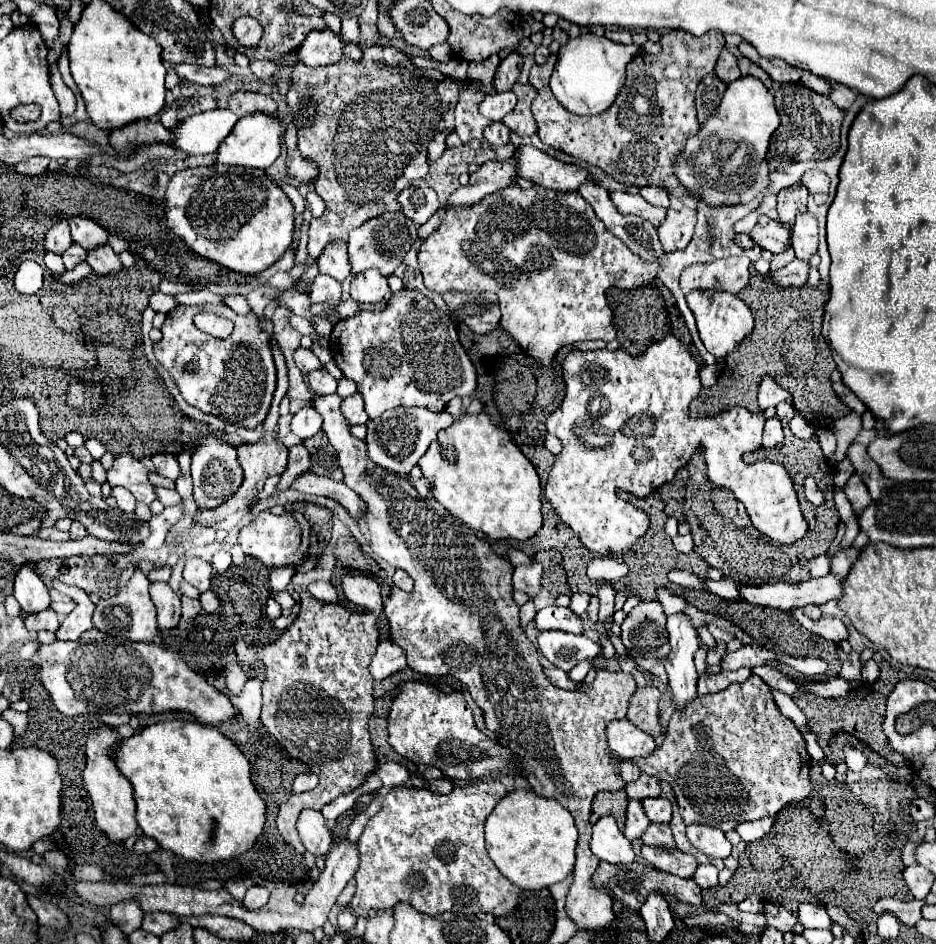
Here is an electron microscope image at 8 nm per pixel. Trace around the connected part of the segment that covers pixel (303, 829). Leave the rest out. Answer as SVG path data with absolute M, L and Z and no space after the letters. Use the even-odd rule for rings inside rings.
M303 810L297 822L297 830L305 848L313 856L325 856L333 848L333 836L321 812Z

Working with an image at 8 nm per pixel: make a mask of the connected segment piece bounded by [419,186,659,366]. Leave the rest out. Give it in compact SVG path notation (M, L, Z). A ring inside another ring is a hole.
M507 186L473 206L451 208L439 230L421 244L419 266L423 282L431 292L495 292L501 302L501 328L543 366L553 364L553 356L559 348L579 340L615 340L607 290L639 288L651 282L659 268L659 264L641 260L641 256L633 254L617 236L613 236L579 192L557 192L541 186L531 186L527 190Z

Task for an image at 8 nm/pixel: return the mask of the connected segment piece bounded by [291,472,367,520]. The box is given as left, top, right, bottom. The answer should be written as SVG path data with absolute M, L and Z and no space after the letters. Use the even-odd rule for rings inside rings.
M305 472L305 474L299 474L291 488L295 488L297 492L305 492L305 494L315 494L315 496L327 496L327 498L333 498L335 502L339 502L353 520L359 520L367 508L365 508L365 502L361 498L355 496L355 492L351 488L347 488L343 482L335 482L331 478L325 478L325 476L317 476L313 472Z

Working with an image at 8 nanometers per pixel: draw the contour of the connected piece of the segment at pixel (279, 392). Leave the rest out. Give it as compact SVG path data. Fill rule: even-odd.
M275 336L271 338L271 348L273 348L273 358L275 358L275 366L277 366L277 388L275 388L275 394L273 394L273 402L271 402L271 410L269 410L269 416L263 420L263 438L251 446L239 446L239 462L241 462L241 468L245 472L245 480L243 484L239 486L239 490L235 492L233 498L229 498L225 504L217 506L217 508L211 508L211 510L197 510L195 512L195 522L203 524L203 526L211 526L223 518L227 518L229 514L237 512L237 510L243 510L243 508L249 508L251 500L261 492L263 488L263 482L269 478L269 476L281 476L285 466L287 466L287 448L281 444L281 440L277 438L277 420L279 420L279 404L283 400L283 396L287 394L287 366L285 366L285 356L275 340Z

